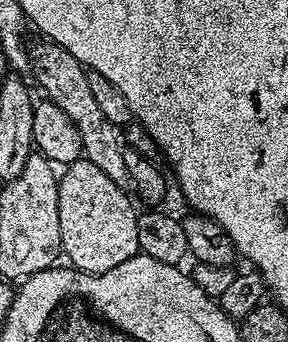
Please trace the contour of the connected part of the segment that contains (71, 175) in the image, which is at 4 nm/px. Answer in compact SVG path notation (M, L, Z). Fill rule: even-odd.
M86 160L73 161L59 174L58 180L58 227L60 228L60 247L63 256L69 257L71 264L84 273L105 273L118 263L126 263L126 259L135 257L140 252L138 247L138 227L136 219L138 209L132 206L133 198L121 186L110 179L110 175L94 167L94 163Z

